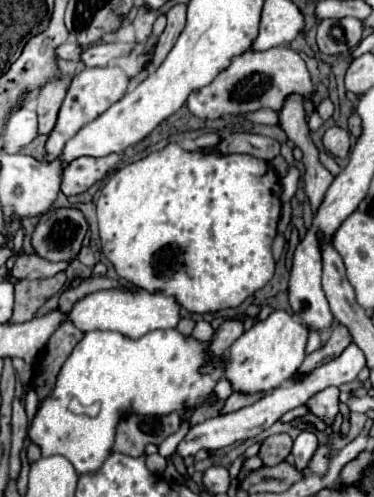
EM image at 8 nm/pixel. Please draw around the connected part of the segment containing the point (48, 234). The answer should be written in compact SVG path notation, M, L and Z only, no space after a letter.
M58 208L46 212L32 236L34 252L50 262L72 262L88 232L88 222L76 208Z

